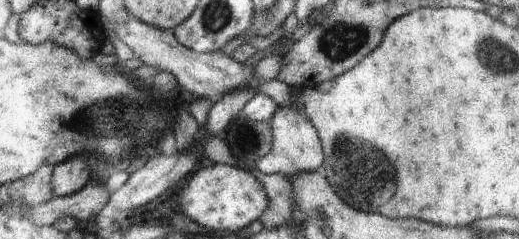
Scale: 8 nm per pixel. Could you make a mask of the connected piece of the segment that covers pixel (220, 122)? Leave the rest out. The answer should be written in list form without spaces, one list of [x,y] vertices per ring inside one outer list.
[[[244,88],[232,92],[214,100],[213,108],[207,119],[207,131],[209,134],[224,133],[231,121],[239,117],[241,109],[244,109],[246,102],[254,97],[253,88]]]

